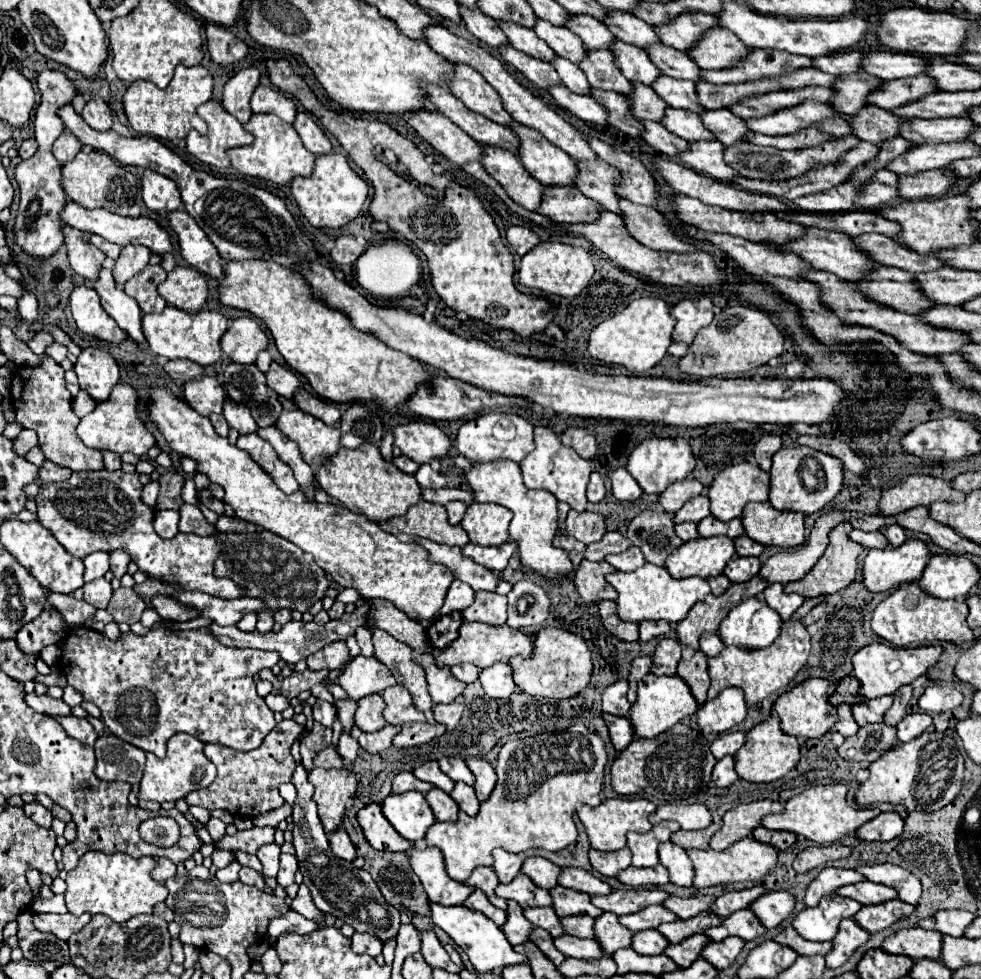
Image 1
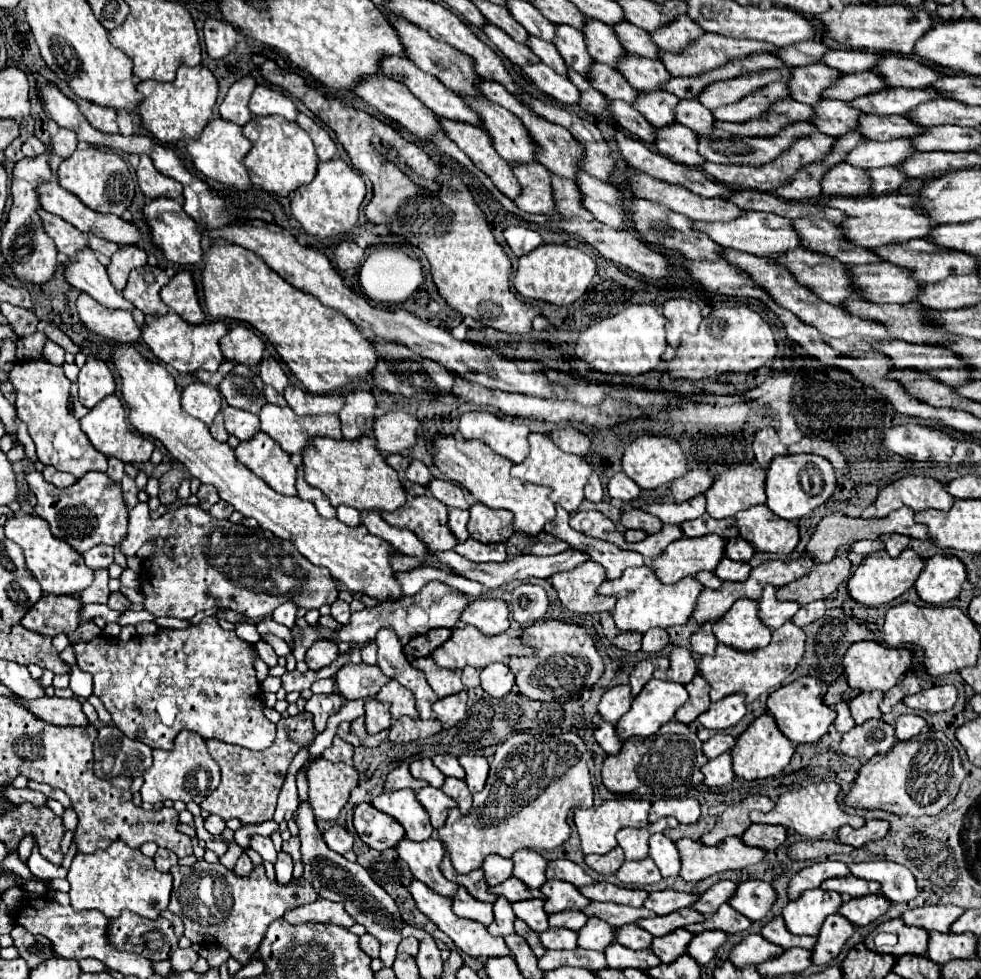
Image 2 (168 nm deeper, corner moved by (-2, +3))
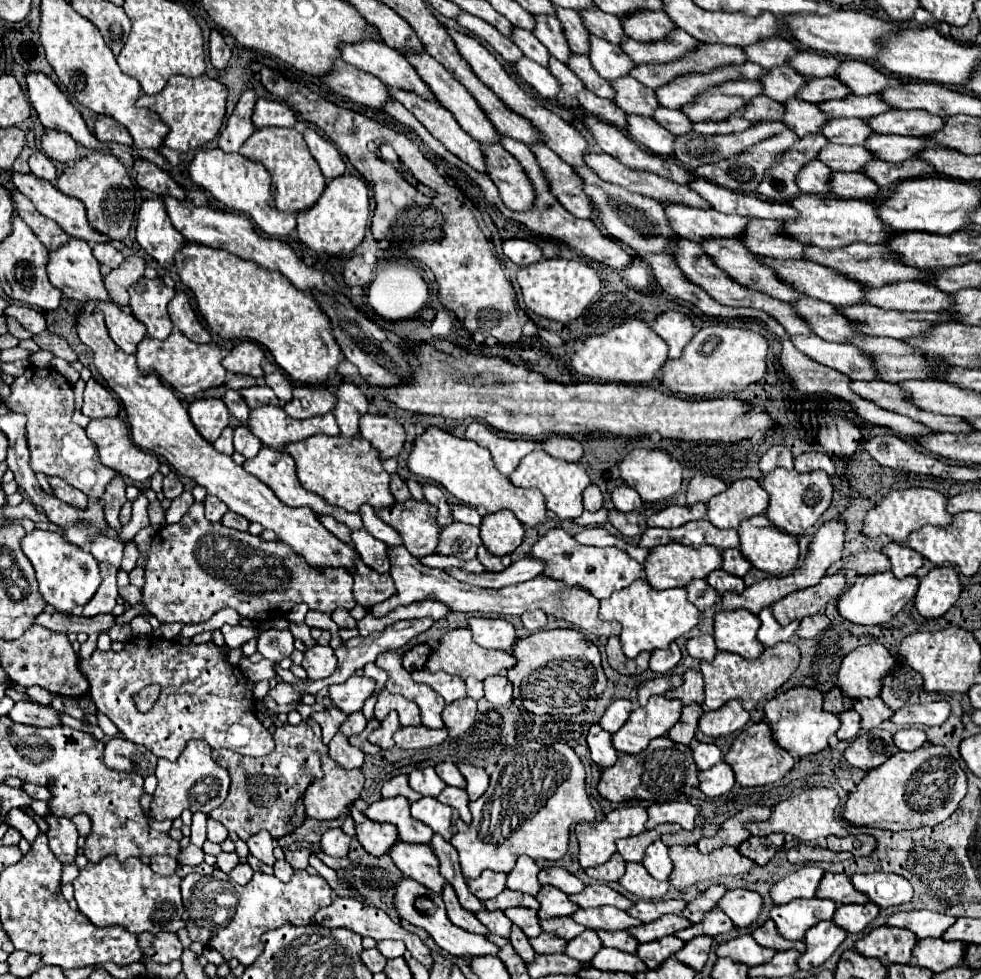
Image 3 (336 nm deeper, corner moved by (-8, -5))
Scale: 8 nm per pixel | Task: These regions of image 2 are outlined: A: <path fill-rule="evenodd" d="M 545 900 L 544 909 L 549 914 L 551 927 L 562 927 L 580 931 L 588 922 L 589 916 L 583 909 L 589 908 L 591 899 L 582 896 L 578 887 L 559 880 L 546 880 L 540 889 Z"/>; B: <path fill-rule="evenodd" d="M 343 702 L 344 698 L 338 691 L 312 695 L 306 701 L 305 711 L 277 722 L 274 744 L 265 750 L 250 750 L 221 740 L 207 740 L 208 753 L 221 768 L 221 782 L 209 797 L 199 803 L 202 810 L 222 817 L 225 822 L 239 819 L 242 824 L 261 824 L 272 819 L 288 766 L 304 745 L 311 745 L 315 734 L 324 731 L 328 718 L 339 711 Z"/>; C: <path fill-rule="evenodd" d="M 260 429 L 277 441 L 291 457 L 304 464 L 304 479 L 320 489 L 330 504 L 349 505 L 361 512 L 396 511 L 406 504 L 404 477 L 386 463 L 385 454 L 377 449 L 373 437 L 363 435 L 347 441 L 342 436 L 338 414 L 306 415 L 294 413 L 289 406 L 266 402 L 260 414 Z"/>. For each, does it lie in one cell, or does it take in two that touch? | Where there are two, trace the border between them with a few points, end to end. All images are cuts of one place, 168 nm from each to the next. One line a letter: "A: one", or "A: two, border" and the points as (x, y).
A: two, border (582, 910), (568, 908), (549, 914)
B: two, border (305, 711), (307, 710), (312, 716), (315, 733)
C: two, border (343, 438), (316, 436), (301, 452), (299, 458)

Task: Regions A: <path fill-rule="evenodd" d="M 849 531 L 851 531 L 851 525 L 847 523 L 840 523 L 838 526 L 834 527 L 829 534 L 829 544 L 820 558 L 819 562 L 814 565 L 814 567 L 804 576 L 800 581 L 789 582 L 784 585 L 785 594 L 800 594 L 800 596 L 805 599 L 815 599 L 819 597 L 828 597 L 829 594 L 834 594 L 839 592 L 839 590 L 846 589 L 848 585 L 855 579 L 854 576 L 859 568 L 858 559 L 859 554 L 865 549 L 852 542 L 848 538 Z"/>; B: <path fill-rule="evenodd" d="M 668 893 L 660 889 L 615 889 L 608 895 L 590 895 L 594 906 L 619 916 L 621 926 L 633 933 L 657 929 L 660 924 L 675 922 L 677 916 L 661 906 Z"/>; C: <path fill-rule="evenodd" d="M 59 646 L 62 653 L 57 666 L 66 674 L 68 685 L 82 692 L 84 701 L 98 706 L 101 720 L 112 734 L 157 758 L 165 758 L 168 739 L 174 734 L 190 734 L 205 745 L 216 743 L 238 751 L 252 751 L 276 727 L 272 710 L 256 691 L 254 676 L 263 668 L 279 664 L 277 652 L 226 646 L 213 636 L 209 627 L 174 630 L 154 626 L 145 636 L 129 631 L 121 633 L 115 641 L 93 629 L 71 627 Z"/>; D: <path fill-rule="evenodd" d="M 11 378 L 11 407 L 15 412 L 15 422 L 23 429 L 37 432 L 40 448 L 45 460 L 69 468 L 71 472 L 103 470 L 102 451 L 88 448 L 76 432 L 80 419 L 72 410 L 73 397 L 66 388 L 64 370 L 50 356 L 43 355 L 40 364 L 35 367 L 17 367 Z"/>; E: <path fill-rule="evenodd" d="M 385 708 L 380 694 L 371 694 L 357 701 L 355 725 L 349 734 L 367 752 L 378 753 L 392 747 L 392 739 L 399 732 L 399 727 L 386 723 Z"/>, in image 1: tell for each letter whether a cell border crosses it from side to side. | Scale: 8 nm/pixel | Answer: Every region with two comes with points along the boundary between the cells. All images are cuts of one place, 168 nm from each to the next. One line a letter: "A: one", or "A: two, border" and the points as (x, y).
A: one
B: two, border (660, 905), (651, 904), (632, 913), (622, 914), (619, 917)
C: one
D: one
E: two, border (354, 725), (363, 731), (369, 732), (386, 725)

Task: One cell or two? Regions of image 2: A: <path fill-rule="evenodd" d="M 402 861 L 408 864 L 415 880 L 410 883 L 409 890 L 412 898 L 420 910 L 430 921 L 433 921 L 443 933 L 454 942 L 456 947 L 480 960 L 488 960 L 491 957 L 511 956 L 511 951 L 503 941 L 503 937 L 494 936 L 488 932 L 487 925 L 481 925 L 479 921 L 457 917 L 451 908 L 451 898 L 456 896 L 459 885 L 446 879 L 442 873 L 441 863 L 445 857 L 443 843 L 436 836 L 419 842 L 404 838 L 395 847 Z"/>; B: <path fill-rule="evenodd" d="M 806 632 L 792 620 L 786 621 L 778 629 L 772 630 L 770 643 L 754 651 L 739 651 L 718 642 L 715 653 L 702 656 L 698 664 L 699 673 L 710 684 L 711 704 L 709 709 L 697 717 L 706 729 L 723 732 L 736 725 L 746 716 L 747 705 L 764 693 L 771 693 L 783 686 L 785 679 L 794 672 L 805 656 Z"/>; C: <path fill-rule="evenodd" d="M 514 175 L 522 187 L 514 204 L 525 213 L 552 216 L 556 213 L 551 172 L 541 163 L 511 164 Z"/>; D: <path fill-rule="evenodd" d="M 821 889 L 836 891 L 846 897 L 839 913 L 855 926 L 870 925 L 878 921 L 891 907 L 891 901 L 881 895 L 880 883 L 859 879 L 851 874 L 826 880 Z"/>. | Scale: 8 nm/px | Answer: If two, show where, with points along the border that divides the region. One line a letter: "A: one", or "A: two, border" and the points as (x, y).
A: two, border (415, 880), (420, 880), (440, 895), (450, 898)
B: two, border (711, 702), (734, 692), (740, 692), (744, 697), (744, 704), (746, 706)
C: one
D: two, border (880, 894), (865, 894), (859, 897), (846, 898)

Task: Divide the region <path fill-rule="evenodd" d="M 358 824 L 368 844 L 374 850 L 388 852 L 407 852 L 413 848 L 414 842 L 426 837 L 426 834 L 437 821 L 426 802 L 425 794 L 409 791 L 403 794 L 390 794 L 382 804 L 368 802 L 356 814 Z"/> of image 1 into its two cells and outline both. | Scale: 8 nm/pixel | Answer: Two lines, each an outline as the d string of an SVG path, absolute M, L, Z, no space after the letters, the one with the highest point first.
M420 792L390 794L380 807L392 827L413 843L425 838L429 828L437 821L426 802L425 794Z
M368 802L356 814L358 824L368 844L374 850L388 852L407 852L414 843L404 839L393 827L381 810L380 804Z

